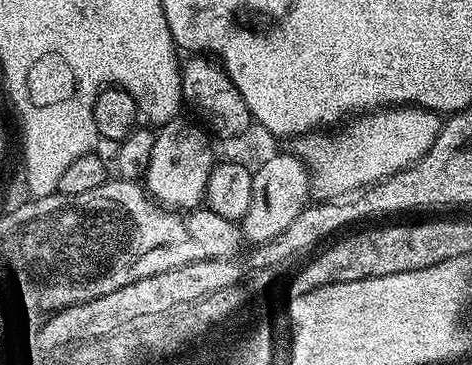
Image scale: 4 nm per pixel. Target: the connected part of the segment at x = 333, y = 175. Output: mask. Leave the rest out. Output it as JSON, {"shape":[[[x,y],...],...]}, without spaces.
{"shape":[[[421,106],[378,108],[350,117],[340,128],[298,137],[295,153],[311,175],[312,193],[321,200],[335,198],[348,190],[382,182],[418,162],[427,148],[435,144],[442,121],[442,115]]]}

